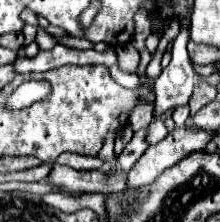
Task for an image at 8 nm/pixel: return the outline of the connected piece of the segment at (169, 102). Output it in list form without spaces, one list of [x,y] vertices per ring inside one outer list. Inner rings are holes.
[[[181,30],[179,36],[173,40],[171,48],[171,62],[169,66],[161,72],[161,76],[155,82],[155,108],[157,116],[161,116],[165,110],[183,106],[189,102],[193,88],[195,88],[195,70],[193,62],[187,54],[187,42],[189,42],[189,32]]]

